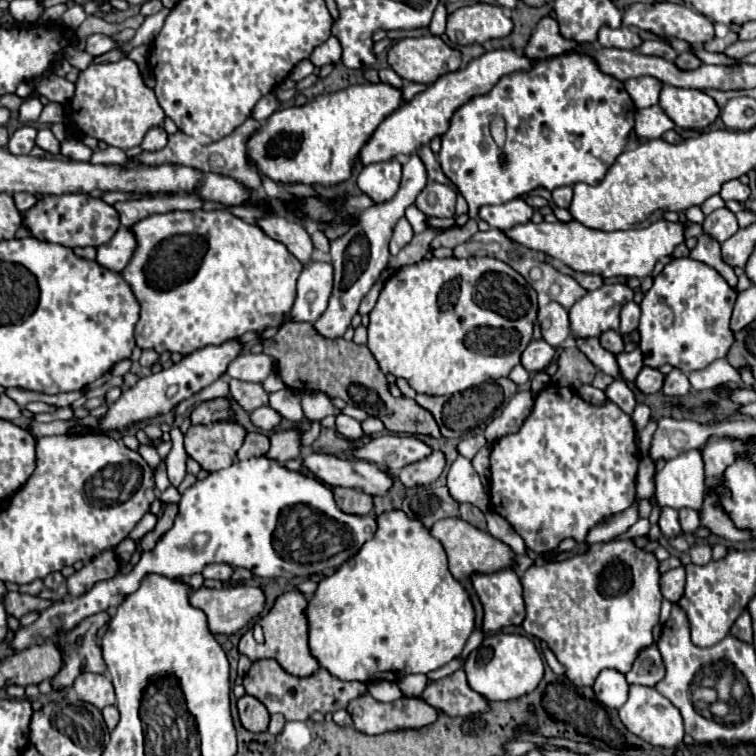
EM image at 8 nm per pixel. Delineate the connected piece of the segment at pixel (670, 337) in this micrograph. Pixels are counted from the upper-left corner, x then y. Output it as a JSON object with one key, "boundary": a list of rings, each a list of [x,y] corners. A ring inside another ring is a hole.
{"boundary":[[[675,258],[669,262],[663,272],[655,276],[651,290],[641,302],[637,330],[645,366],[659,368],[671,364],[689,374],[725,358],[735,340],[729,326],[735,298],[733,288],[715,268],[691,258]]]}

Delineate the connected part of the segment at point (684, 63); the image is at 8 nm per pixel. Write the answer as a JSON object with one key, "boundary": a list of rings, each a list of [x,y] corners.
{"boundary":[[[683,52],[683,54],[677,56],[675,64],[677,64],[679,70],[697,70],[701,66],[701,60],[691,52]]]}

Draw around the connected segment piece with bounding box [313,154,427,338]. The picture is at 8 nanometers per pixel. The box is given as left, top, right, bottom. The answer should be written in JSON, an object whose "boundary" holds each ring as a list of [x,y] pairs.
{"boundary":[[[411,154],[409,160],[403,164],[403,180],[401,180],[399,192],[391,200],[363,210],[359,216],[359,224],[351,226],[345,236],[331,242],[331,264],[335,268],[335,282],[333,282],[333,294],[329,298],[327,310],[313,322],[313,328],[317,330],[319,336],[339,338],[345,334],[353,316],[359,310],[361,298],[369,292],[377,276],[387,268],[391,260],[389,240],[391,240],[397,220],[405,214],[405,208],[415,202],[417,194],[425,188],[425,184],[427,184],[425,164],[421,162],[417,154]]]}

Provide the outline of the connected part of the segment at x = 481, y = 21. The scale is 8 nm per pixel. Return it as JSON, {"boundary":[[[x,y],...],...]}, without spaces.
{"boundary":[[[469,4],[447,18],[447,36],[451,42],[467,46],[467,44],[483,44],[491,38],[505,38],[513,30],[511,18],[505,16],[499,4]]]}

